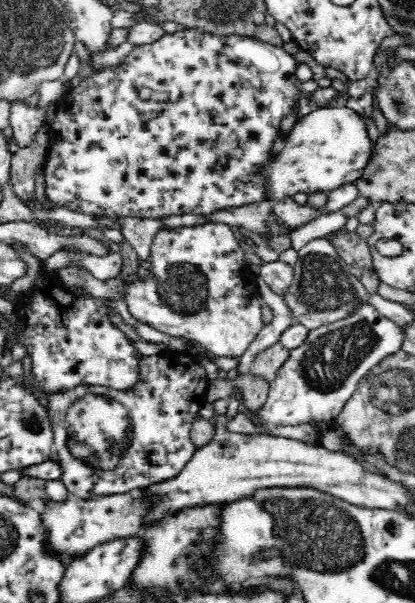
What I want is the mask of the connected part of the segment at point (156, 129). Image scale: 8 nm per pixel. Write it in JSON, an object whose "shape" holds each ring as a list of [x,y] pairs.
{"shape":[[[168,28],[165,34],[147,45],[136,46],[134,50],[118,65],[100,69],[80,81],[77,86],[66,90],[61,98],[55,101],[55,113],[49,125],[49,150],[47,161],[44,163],[44,178],[46,183],[46,201],[52,207],[66,208],[84,215],[94,217],[108,217],[108,219],[122,219],[122,217],[138,217],[140,219],[164,219],[172,215],[186,215],[193,213],[206,216],[219,212],[220,209],[244,207],[244,205],[259,204],[269,201],[271,190],[268,185],[267,168],[274,155],[274,141],[280,137],[280,123],[288,115],[292,115],[302,99],[300,80],[296,69],[298,61],[294,55],[283,47],[264,43],[255,36],[239,36],[202,32],[198,29],[182,31]]]}

